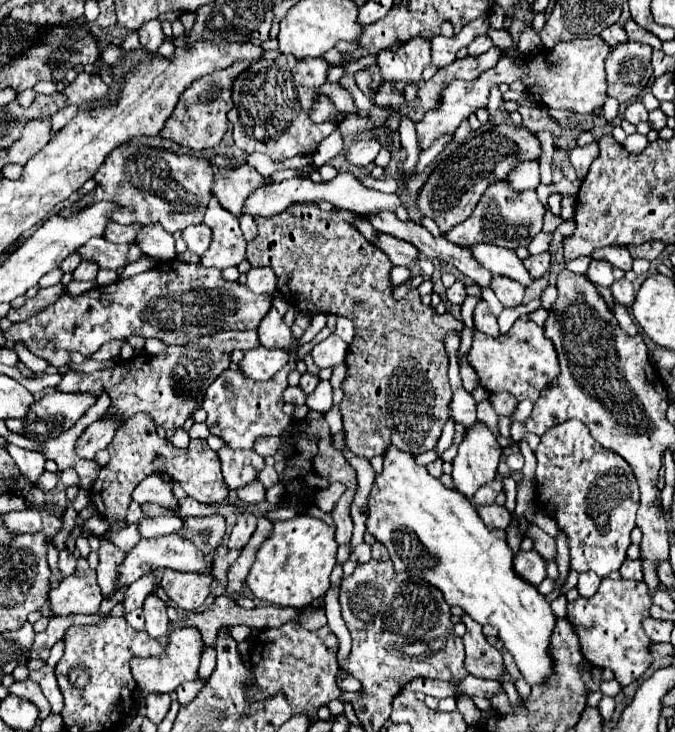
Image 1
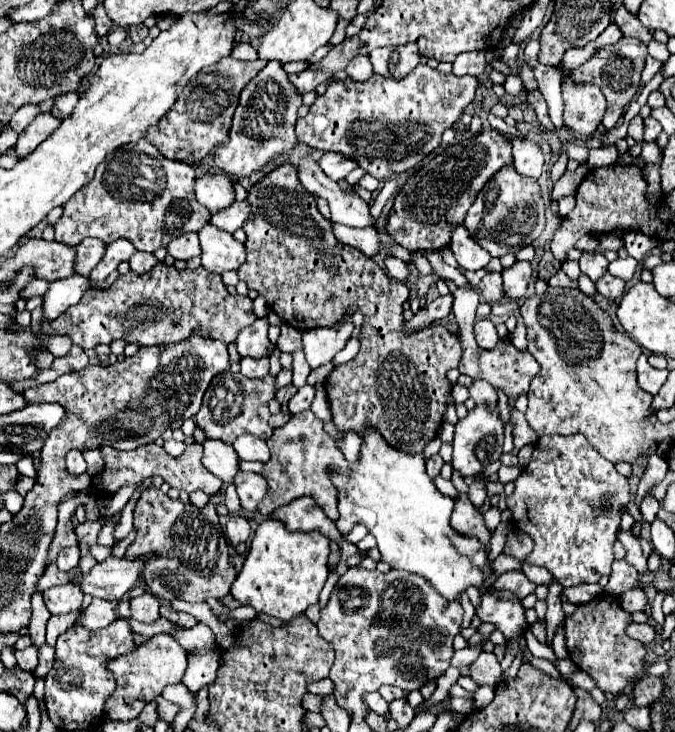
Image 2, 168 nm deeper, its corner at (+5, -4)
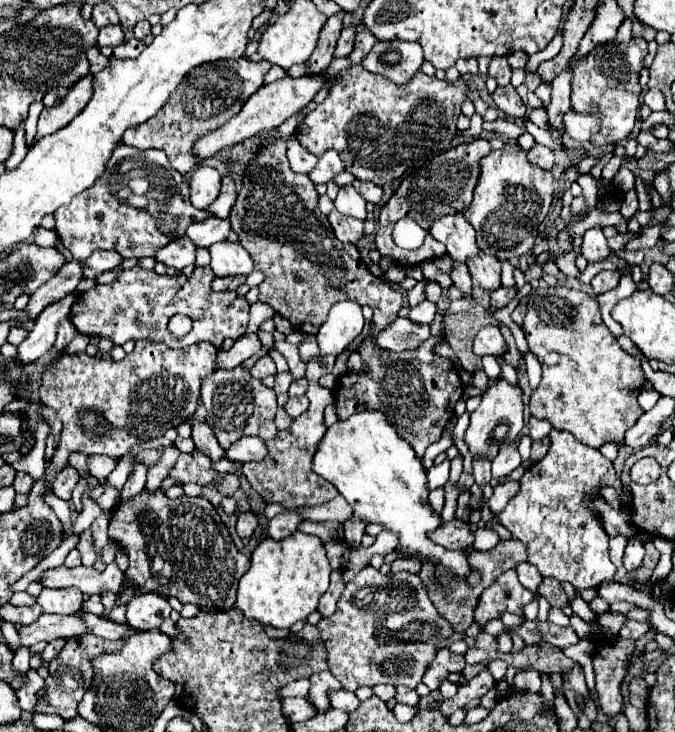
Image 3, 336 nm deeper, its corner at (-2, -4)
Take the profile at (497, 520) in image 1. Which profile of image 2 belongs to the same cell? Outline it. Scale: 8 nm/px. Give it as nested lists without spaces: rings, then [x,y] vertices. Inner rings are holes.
[[[459,493],[459,497],[455,499],[451,525],[453,525],[455,531],[459,531],[463,535],[471,535],[471,537],[477,537],[483,543],[489,543],[491,531],[485,525],[483,513],[469,501],[467,493]]]

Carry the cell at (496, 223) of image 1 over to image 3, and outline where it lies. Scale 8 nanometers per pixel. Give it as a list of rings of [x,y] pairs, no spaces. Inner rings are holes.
[[[508,141],[500,151],[492,151],[480,161],[480,181],[474,189],[474,199],[464,209],[466,221],[476,229],[480,251],[510,261],[528,253],[538,239],[538,225],[550,211],[554,195],[554,179],[550,171],[532,165],[526,151],[516,141]]]

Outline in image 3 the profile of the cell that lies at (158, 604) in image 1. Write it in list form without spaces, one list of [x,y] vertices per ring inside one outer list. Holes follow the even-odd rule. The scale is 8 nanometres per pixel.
[[[140,593],[126,603],[126,623],[136,631],[158,629],[160,623],[170,617],[170,611],[172,609],[164,597],[156,593]]]

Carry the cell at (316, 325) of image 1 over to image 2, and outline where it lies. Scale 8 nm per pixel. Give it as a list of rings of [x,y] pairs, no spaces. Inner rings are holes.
[[[225,371],[209,383],[209,389],[205,391],[205,397],[203,397],[203,405],[195,415],[195,423],[199,429],[203,429],[207,439],[219,439],[227,445],[231,445],[239,435],[245,435],[245,433],[251,433],[267,441],[273,431],[269,425],[271,413],[267,409],[267,403],[275,397],[275,393],[277,393],[277,387],[275,387],[273,375],[267,375],[263,379],[249,379],[249,377],[243,377],[241,373]],[[223,407],[239,407],[239,413],[231,421],[223,421]]]

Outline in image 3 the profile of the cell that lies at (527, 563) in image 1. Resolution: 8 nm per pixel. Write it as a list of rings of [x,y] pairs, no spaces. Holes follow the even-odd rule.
[[[510,569],[508,573],[502,573],[488,589],[484,589],[474,611],[474,623],[484,629],[488,621],[498,619],[498,615],[506,611],[522,615],[524,605],[528,605],[532,599],[534,595],[520,585],[516,569]]]

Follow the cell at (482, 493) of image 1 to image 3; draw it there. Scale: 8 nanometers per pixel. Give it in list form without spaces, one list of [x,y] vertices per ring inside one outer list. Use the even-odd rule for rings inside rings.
[[[476,459],[474,461],[474,471],[472,471],[472,475],[474,475],[474,479],[476,479],[476,483],[482,487],[482,485],[486,485],[490,479],[492,479],[492,475],[490,475],[490,461],[488,459]]]

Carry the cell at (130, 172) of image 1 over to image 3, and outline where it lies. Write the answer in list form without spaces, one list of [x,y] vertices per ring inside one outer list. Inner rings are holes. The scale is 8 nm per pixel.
[[[124,143],[112,151],[96,185],[76,195],[68,205],[54,213],[56,233],[76,261],[90,257],[96,249],[116,251],[126,259],[154,257],[156,249],[168,245],[168,241],[184,237],[184,229],[204,217],[208,217],[208,213],[190,203],[188,183],[176,169],[172,169],[164,151],[140,151]],[[138,179],[144,183],[142,193],[132,189],[132,183],[138,183]]]

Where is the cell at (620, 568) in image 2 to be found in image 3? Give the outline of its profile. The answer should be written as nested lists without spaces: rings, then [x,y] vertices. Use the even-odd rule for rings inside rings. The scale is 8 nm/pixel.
[[[634,535],[628,545],[626,545],[626,551],[624,551],[624,567],[626,571],[636,571],[640,565],[642,565],[642,559],[644,559],[644,543],[640,539],[640,535]]]

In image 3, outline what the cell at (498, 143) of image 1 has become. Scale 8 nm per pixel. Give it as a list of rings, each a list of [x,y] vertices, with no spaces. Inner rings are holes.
[[[474,139],[470,143],[462,143],[458,147],[452,147],[440,155],[436,155],[434,159],[426,161],[422,167],[414,169],[412,173],[408,173],[404,177],[404,181],[400,183],[400,187],[394,191],[394,195],[390,197],[390,201],[380,209],[380,217],[378,217],[378,233],[376,233],[376,249],[380,251],[382,257],[394,259],[396,265],[400,267],[414,267],[420,265],[424,261],[430,259],[438,259],[446,255],[446,249],[442,243],[434,241],[432,235],[426,235],[422,247],[418,251],[404,251],[400,247],[394,245],[392,241],[392,229],[396,225],[398,219],[402,217],[410,217],[414,219],[422,229],[430,229],[430,225],[450,213],[462,213],[470,203],[472,203],[472,189],[476,187],[480,169],[478,169],[478,161],[482,157],[486,157],[490,153],[490,143],[486,139]]]

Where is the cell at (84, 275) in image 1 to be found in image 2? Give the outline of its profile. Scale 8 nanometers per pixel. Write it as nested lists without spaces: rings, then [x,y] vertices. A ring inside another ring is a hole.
[[[71,275],[67,279],[53,281],[49,291],[45,293],[45,301],[43,301],[43,315],[45,315],[45,319],[55,319],[65,309],[69,309],[71,305],[77,305],[77,301],[81,301],[81,297],[89,289],[93,289],[89,277]]]

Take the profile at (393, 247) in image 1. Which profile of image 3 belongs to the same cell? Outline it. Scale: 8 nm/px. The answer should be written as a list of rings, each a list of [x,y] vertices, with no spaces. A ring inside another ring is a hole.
[[[332,209],[328,213],[328,221],[330,221],[330,227],[332,227],[336,239],[340,239],[342,243],[358,243],[362,239],[364,221],[358,221],[358,219],[352,219],[352,217],[344,217],[336,209]]]

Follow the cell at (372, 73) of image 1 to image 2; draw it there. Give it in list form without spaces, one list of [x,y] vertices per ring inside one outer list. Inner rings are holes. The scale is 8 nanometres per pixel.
[[[357,55],[345,71],[355,81],[367,81],[373,75],[373,67],[369,65],[369,57],[365,57],[365,55]]]

